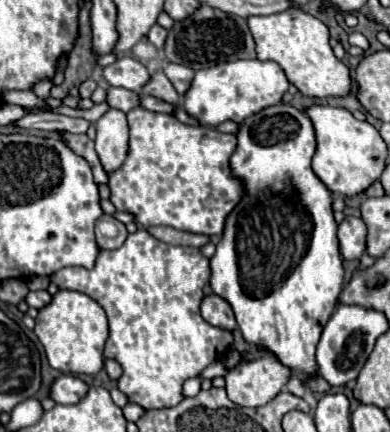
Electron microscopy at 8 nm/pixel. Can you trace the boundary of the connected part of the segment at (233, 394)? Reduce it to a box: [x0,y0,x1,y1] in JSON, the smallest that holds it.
[225,350,291,406]

